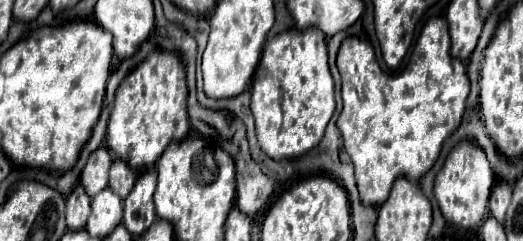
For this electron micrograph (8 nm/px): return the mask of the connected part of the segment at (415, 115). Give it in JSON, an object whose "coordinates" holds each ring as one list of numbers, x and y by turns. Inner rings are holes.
{"coordinates":[[430,18,410,54,408,66,398,74,380,70,368,40,348,36,338,50,344,108,338,130,356,170,356,182,364,204,380,206,398,176,420,180,436,162,442,142,452,134,464,114,470,82,466,64,450,54,448,22]]}

